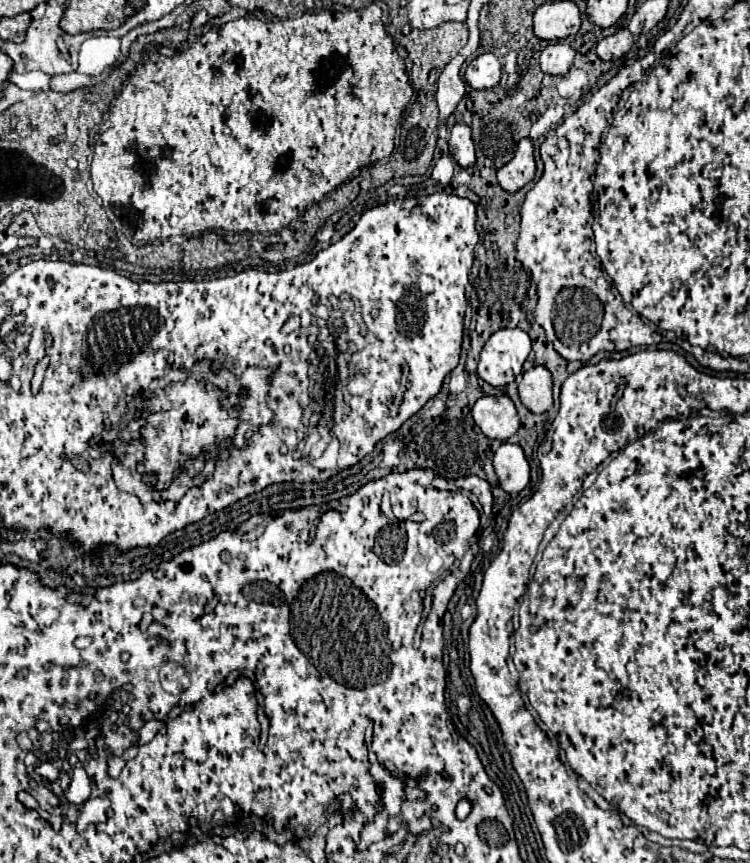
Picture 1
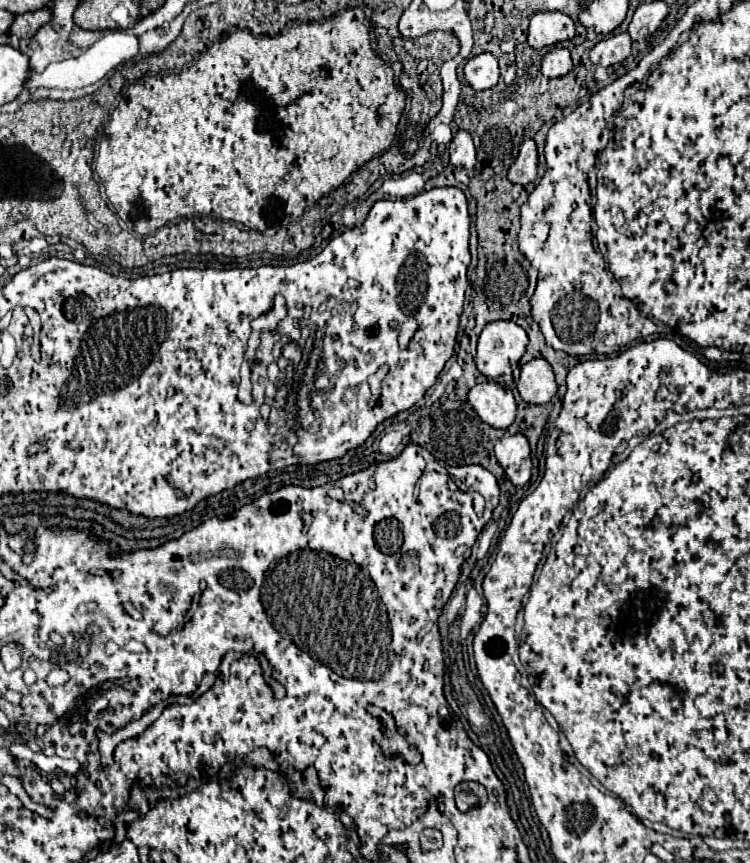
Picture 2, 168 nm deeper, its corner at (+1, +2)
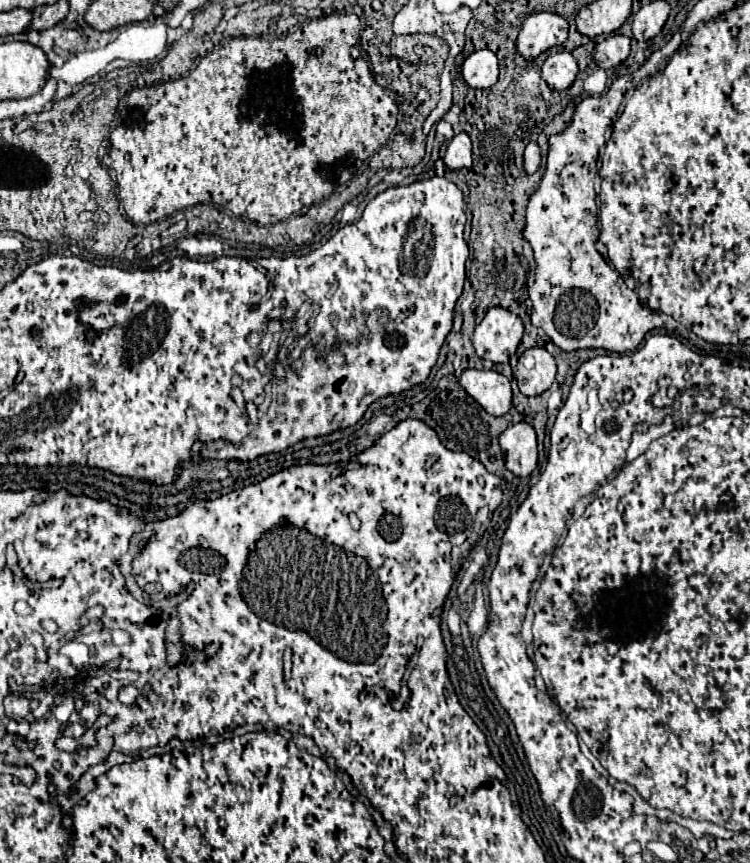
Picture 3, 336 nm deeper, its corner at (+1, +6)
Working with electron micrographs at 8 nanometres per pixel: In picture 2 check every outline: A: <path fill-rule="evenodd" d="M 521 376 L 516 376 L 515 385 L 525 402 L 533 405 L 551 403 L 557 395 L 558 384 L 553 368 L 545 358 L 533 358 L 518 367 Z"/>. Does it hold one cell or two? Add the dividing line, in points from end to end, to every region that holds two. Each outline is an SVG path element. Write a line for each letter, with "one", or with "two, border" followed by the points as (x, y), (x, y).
A: one

